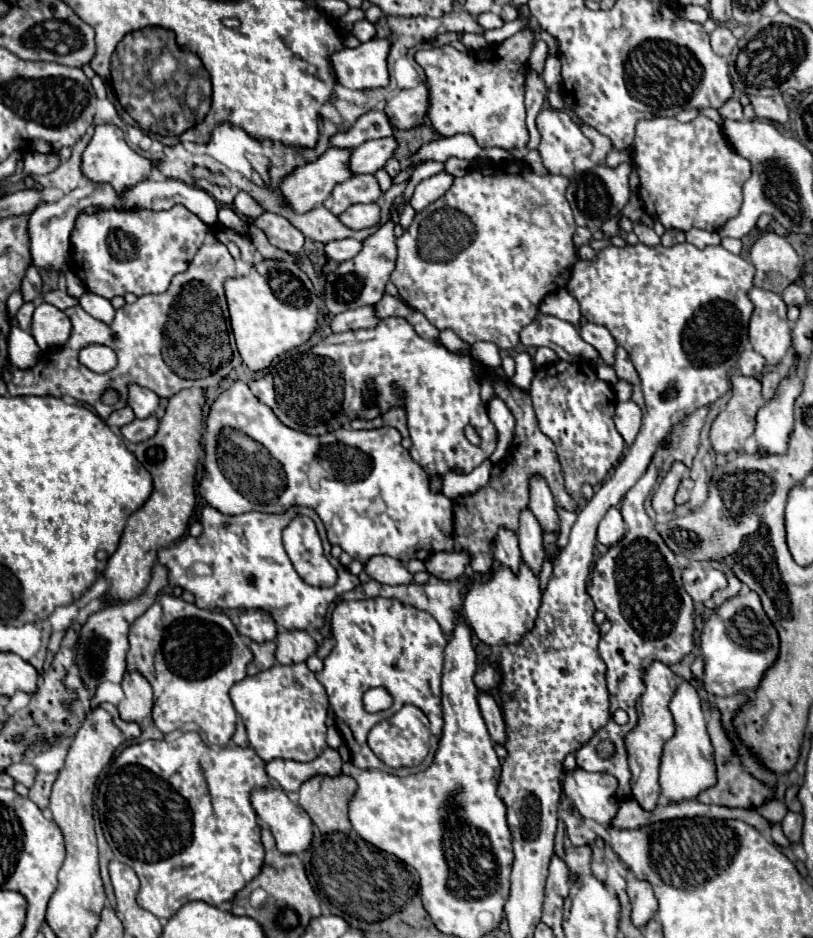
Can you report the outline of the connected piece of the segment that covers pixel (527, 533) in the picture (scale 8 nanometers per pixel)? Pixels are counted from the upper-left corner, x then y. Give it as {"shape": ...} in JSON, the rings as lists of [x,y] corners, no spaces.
{"shape":[[[524,510],[520,516],[518,542],[520,542],[522,562],[528,564],[528,568],[532,568],[532,572],[536,572],[536,576],[538,576],[542,570],[546,552],[542,546],[542,528],[530,510]]]}

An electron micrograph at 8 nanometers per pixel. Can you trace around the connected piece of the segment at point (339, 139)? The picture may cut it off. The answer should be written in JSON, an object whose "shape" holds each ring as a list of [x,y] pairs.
{"shape":[[[376,110],[376,112],[366,112],[364,116],[360,116],[356,120],[356,124],[346,130],[346,132],[338,132],[330,144],[336,148],[358,148],[360,144],[374,140],[374,138],[384,138],[384,136],[392,136],[392,124],[386,116],[384,110]]]}

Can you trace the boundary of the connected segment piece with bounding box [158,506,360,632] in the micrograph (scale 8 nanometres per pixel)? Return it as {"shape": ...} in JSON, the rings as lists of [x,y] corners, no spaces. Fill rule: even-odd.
{"shape":[[[204,506],[202,510],[202,526],[204,532],[200,538],[184,536],[174,548],[166,548],[158,552],[158,562],[168,566],[170,570],[170,586],[178,584],[180,588],[188,590],[196,598],[198,608],[206,610],[250,610],[262,608],[270,612],[278,626],[286,630],[320,630],[326,622],[328,606],[348,592],[360,585],[358,576],[346,572],[346,568],[338,562],[336,566],[338,578],[330,588],[314,588],[308,586],[292,568],[284,546],[282,546],[282,530],[290,524],[294,516],[308,516],[316,522],[318,534],[322,541],[325,555],[331,552],[331,544],[327,538],[326,530],[318,514],[304,506],[294,506],[286,514],[262,514],[262,512],[246,512],[240,516],[224,516],[212,506]],[[194,564],[206,564],[210,574],[200,576],[196,570],[188,572]],[[254,576],[254,582],[250,582]]]}

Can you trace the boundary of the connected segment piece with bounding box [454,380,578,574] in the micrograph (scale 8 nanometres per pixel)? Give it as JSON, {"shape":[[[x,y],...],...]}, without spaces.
{"shape":[[[508,380],[494,382],[494,392],[508,404],[508,408],[512,410],[512,414],[516,418],[514,440],[510,446],[510,454],[504,460],[506,476],[500,476],[502,464],[496,464],[496,466],[492,466],[492,476],[490,476],[488,486],[484,486],[482,490],[478,490],[472,496],[454,500],[454,540],[456,540],[454,548],[470,552],[470,556],[472,556],[470,566],[478,574],[486,574],[492,568],[494,540],[496,540],[500,526],[514,530],[514,532],[518,530],[518,516],[528,506],[528,482],[532,476],[542,476],[548,482],[548,488],[560,508],[570,510],[570,512],[574,512],[578,508],[578,500],[572,494],[568,494],[564,488],[564,476],[562,476],[562,468],[558,462],[556,446],[538,428],[538,420],[532,410],[530,394],[524,390],[518,390]]]}

